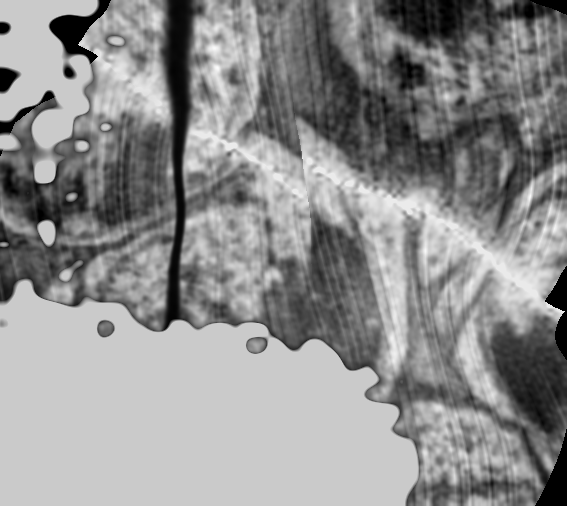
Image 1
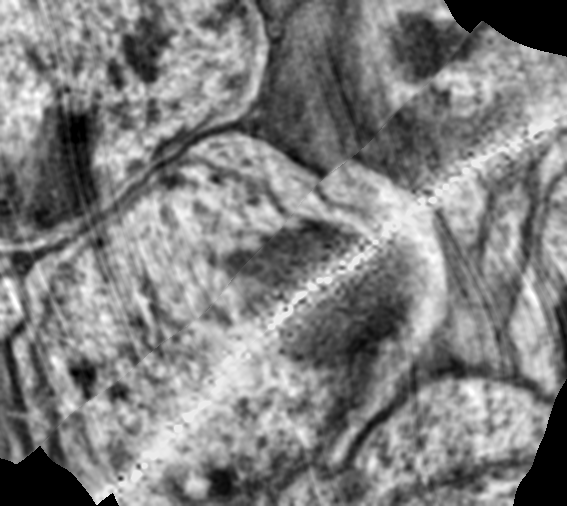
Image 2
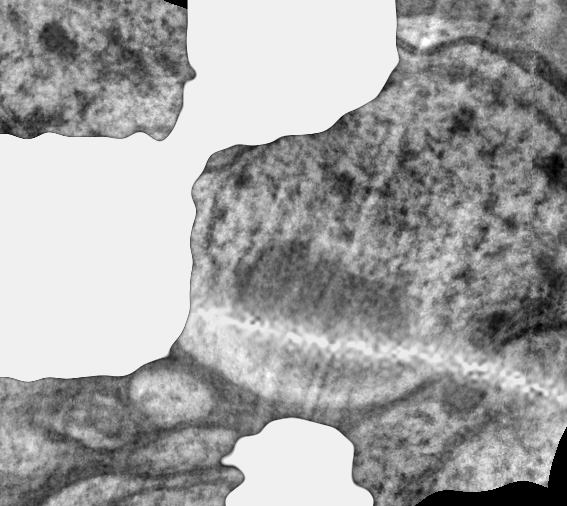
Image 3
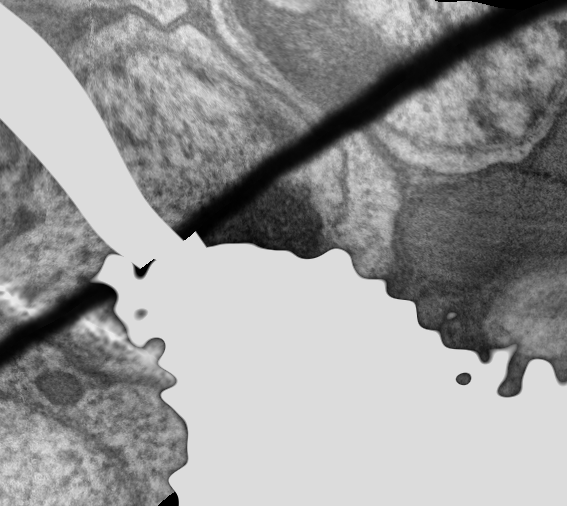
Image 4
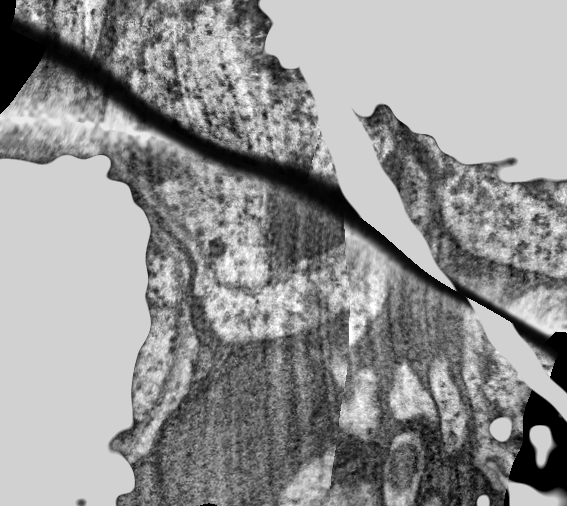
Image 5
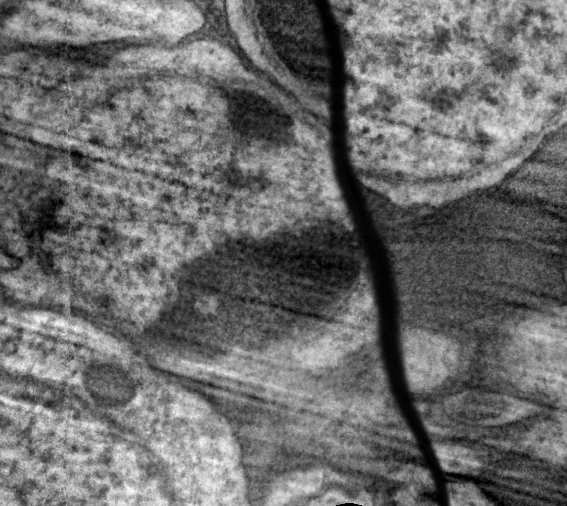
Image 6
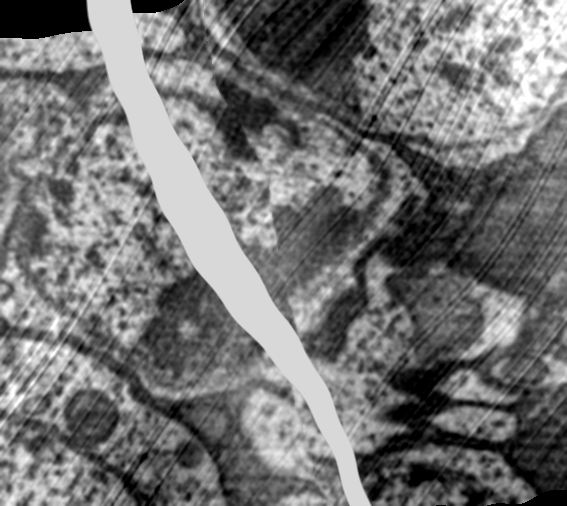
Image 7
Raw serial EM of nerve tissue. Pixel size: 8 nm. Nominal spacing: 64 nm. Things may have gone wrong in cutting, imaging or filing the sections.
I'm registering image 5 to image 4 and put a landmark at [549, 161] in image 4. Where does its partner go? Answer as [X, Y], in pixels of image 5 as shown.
[140, 482]

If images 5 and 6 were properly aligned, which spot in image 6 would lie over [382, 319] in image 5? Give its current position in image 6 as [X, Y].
[346, 372]

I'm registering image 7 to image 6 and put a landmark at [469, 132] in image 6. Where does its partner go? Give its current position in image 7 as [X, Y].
[484, 104]

